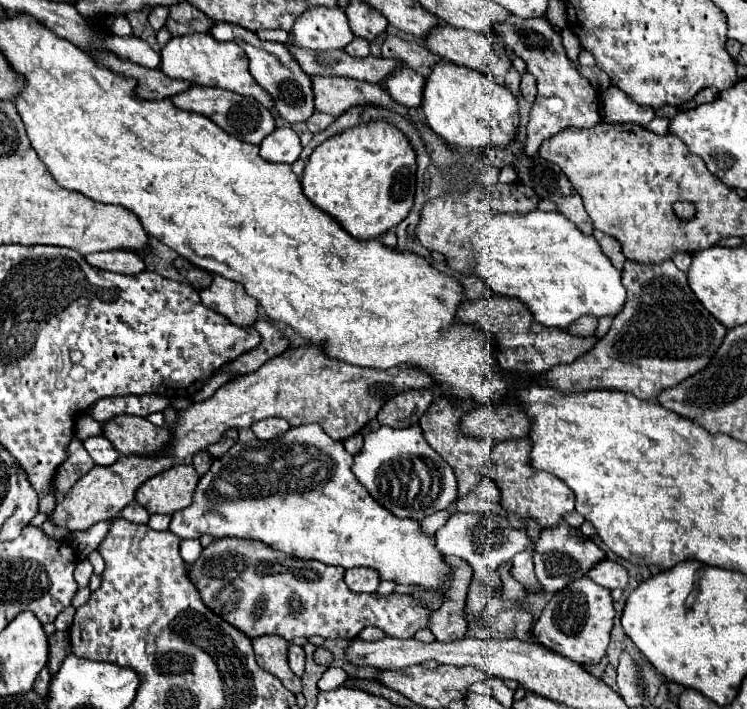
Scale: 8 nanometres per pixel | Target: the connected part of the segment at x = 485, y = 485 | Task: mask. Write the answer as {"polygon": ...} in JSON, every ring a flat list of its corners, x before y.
{"polygon":[[485,476,481,482,479,482,479,486,477,486,477,496,481,498,481,500,487,500,487,502,493,502,493,504,497,504,499,500,501,500,501,490,497,488,497,484,489,478,489,476]]}

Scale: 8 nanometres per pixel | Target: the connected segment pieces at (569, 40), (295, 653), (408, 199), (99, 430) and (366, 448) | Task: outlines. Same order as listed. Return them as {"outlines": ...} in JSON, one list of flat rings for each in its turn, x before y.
{"outlines":[[[563,28,563,30,561,30,561,36,563,36,563,46,565,46,565,52,567,52,569,60,573,60,575,64,579,64,577,56,579,56,579,52,581,52,581,44,579,44,577,36,573,36,573,32,571,32,569,28]],[[289,644,289,668,297,674,303,676,305,670,305,650,297,644]],[[377,120,369,124,361,124,357,128,345,130,323,144,319,144,311,158,307,160,301,186,303,194,331,218,335,218,353,238,357,240,377,240,385,232,393,230,413,208,413,194,415,194,415,152,409,140,399,132,395,126]],[[81,416,81,420,77,420,77,438,83,442,89,436,101,436,103,434,103,424,97,420,89,420,89,416]],[[379,426,373,434,367,434,361,452,355,456,353,474,383,508,399,518,423,520,455,504,459,496,453,468,427,444,419,426]]]}

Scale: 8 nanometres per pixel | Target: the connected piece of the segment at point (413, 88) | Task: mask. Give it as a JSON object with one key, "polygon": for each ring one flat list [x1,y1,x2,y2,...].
{"polygon":[[409,66,395,68,395,72,385,78,385,88,391,98,407,108,417,108,421,104,423,84,425,78,421,74,415,74,415,70,411,70]]}

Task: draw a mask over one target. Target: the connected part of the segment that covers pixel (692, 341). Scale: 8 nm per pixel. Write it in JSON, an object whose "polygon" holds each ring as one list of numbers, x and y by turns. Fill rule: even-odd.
{"polygon":[[625,260,623,286,627,290,627,302,623,312,613,318,607,336,587,354,579,356,577,362,553,366,547,374,533,376,535,382,565,394,621,390,639,400,655,400,661,390,697,374,711,362,727,328,701,306,687,284,687,274,681,272,673,260,661,264],[609,358,629,366,629,372,609,372]]}

